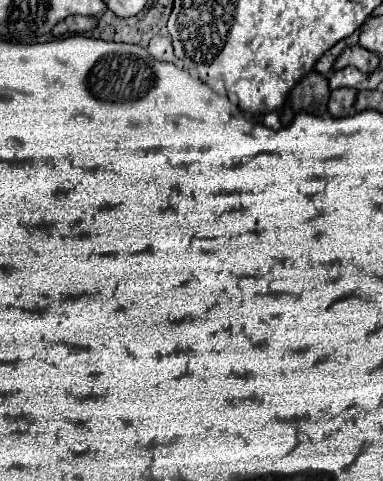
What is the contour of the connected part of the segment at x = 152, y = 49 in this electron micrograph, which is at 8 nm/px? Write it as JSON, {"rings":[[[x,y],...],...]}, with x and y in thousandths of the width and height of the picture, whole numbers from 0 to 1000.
{"rings":[[[397,77],[392,89],[386,89],[386,110],[392,110],[402,123],[460,131],[460,119],[454,119],[454,110],[449,110],[444,77]]]}

